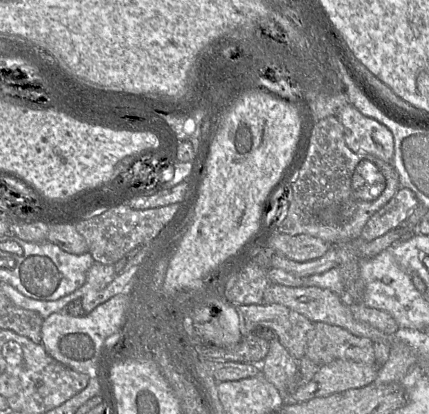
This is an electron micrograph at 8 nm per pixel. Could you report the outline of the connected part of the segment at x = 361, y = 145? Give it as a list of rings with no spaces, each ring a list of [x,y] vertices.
[[[346,104],[337,118],[344,128],[344,139],[354,153],[367,153],[387,163],[394,156],[394,138],[388,128],[361,114],[353,105]]]

